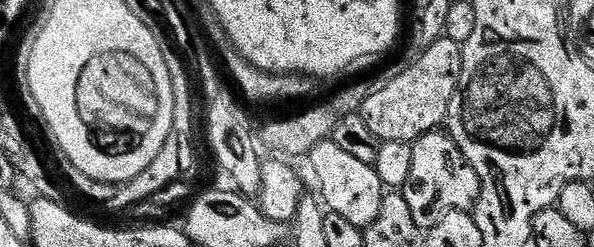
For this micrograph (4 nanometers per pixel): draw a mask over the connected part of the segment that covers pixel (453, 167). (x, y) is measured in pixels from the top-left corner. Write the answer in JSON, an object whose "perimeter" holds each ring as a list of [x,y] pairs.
{"perimeter":[[[431,132],[413,144],[412,172],[408,172],[408,180],[400,187],[400,192],[404,200],[408,200],[408,209],[412,211],[416,224],[429,228],[451,210],[473,211],[482,191],[480,180],[449,133]]]}

